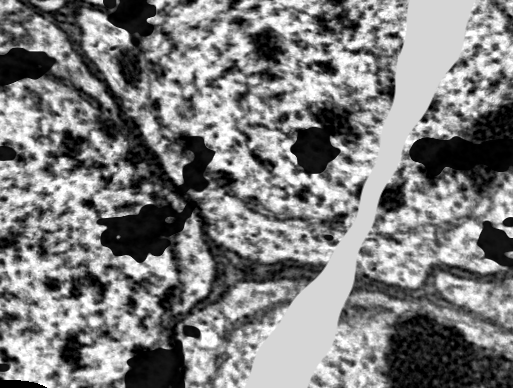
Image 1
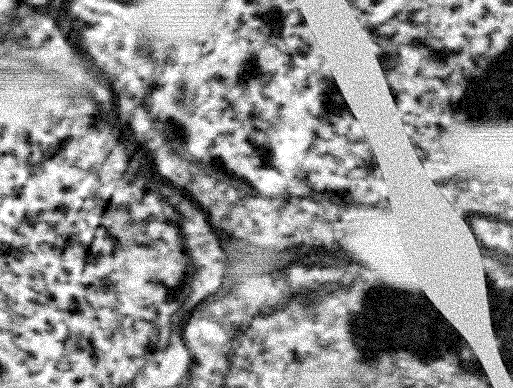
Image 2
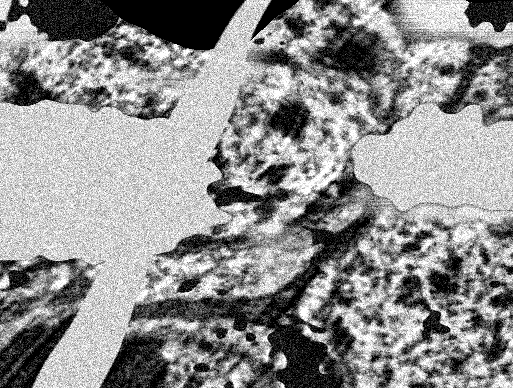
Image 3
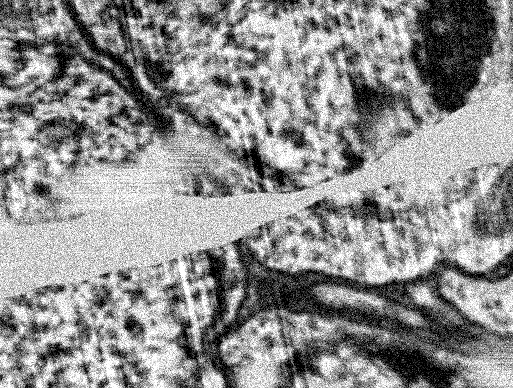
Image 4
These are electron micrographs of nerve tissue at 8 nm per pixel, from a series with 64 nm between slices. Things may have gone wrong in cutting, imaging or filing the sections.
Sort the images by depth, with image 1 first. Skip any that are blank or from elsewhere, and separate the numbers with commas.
1, 2, 3, 4

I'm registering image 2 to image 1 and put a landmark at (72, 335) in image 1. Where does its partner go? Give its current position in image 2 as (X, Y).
(88, 329)

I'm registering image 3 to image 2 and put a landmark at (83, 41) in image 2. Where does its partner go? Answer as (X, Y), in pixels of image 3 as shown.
(449, 90)

